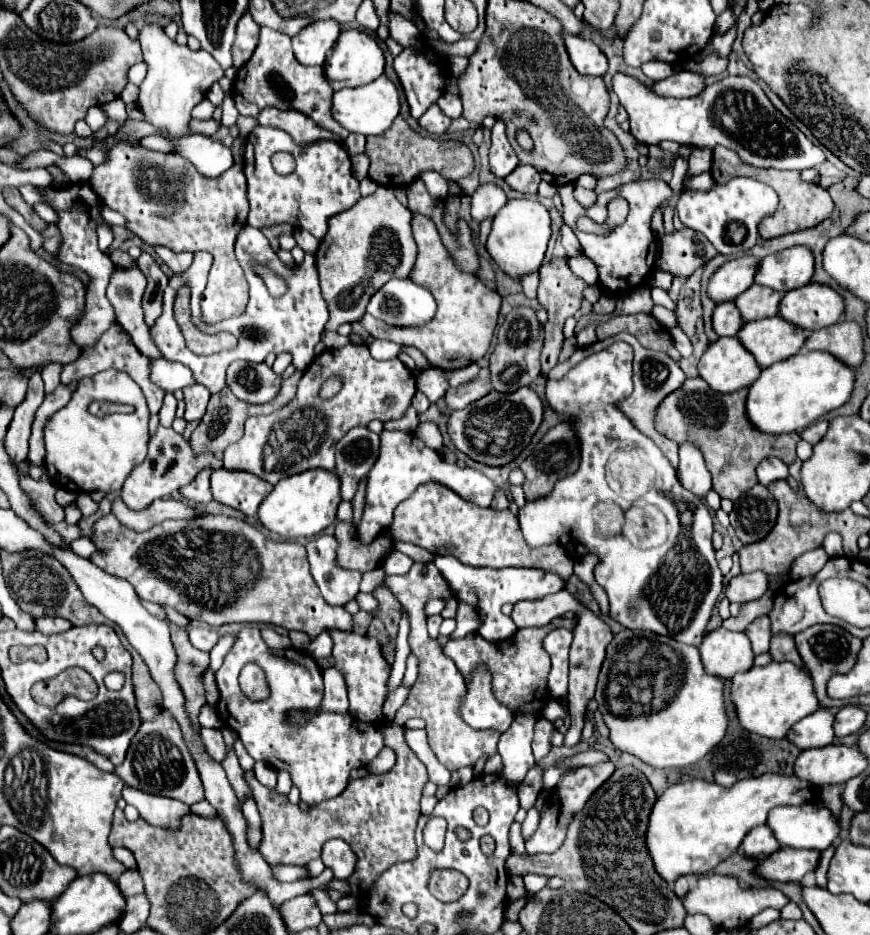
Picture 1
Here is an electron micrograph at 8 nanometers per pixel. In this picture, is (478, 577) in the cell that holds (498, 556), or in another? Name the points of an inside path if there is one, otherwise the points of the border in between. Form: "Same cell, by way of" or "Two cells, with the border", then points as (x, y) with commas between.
Two cells, with the border (435, 555), (452, 555), (455, 556), (455, 559), (460, 560), (462, 564), (467, 564), (468, 566), (495, 569), (503, 567), (543, 568), (551, 572)

